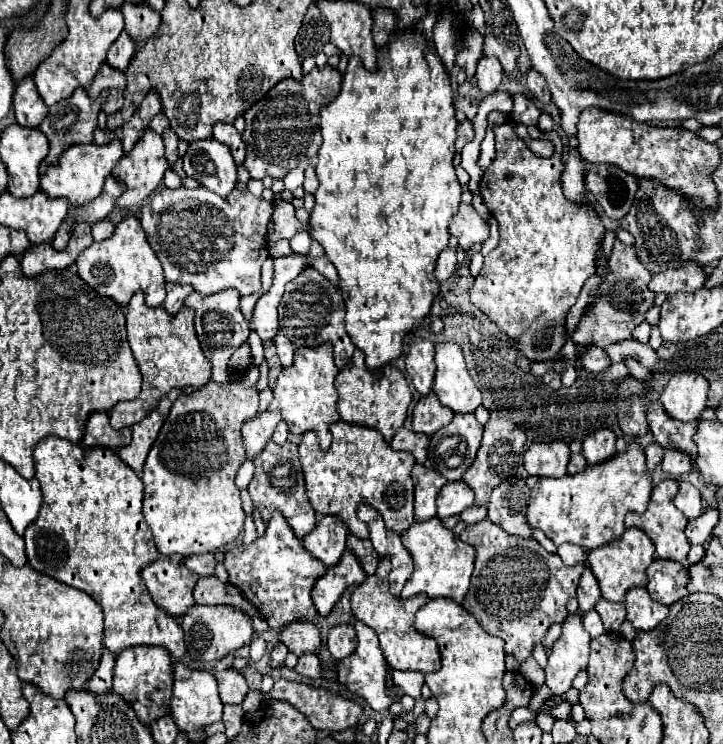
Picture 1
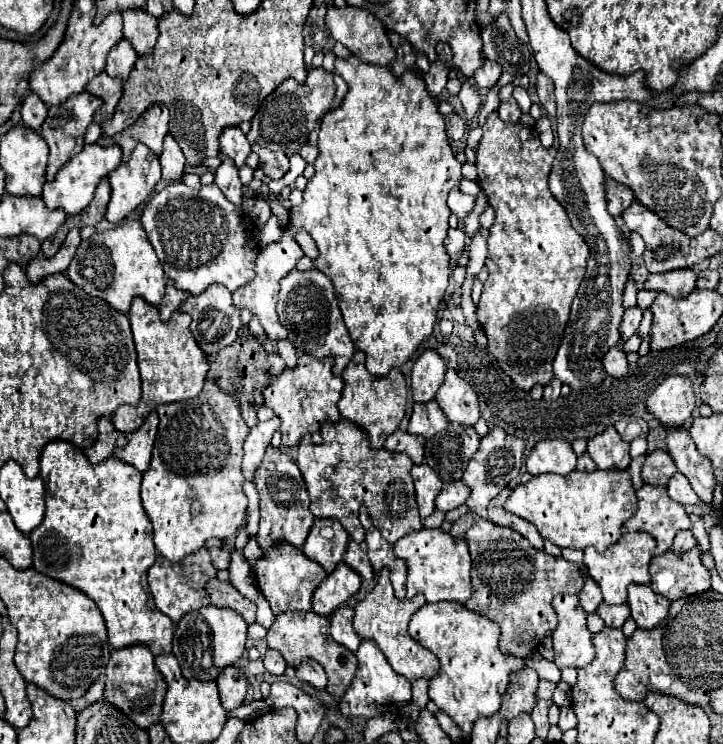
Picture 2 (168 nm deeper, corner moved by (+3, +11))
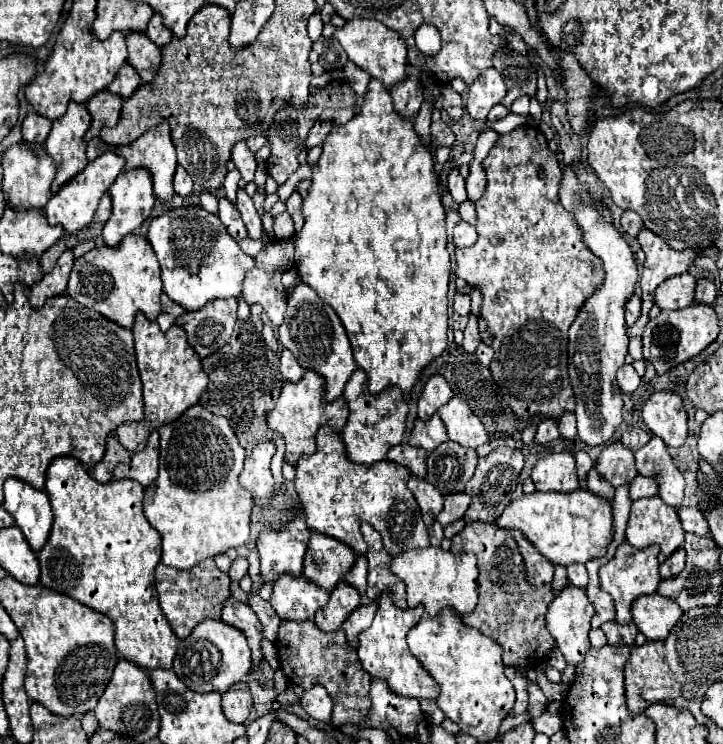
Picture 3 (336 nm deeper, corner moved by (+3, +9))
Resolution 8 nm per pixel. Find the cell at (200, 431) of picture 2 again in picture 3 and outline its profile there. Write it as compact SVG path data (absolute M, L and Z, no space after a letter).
M200 404L182 414L180 420L160 428L160 476L144 490L144 514L162 536L162 562L178 570L190 570L206 558L244 546L250 538L252 496L238 482L244 464L244 448L238 444L230 422Z

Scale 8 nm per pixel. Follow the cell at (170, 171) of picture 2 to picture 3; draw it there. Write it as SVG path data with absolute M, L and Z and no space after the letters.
M178 166L176 178L174 178L174 190L176 190L176 194L182 196L182 198L190 198L192 192L194 192L192 186L194 186L192 184L192 178L186 174L186 170L182 166Z

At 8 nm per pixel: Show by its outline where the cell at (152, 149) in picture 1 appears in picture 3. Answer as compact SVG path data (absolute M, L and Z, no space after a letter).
M144 170L122 172L110 188L112 216L104 224L102 240L106 246L120 246L122 238L134 232L152 212L156 198L152 198L152 182Z

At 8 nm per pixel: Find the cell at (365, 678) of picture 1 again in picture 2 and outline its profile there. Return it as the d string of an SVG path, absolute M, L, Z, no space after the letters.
M364 638L356 650L356 658L358 658L358 668L356 668L356 676L350 684L350 688L346 690L346 694L342 696L340 702L340 712L346 718L374 718L374 716L382 716L386 712L398 712L402 708L404 702L410 700L410 684L404 676L396 674L394 668L388 664L386 656L380 652L378 644L370 638Z

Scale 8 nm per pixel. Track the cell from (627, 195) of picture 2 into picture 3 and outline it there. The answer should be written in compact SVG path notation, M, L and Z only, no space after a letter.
M624 212L620 222L622 222L622 228L626 230L626 234L632 236L632 238L636 238L638 232L644 228L644 222L642 222L642 218L636 212Z

